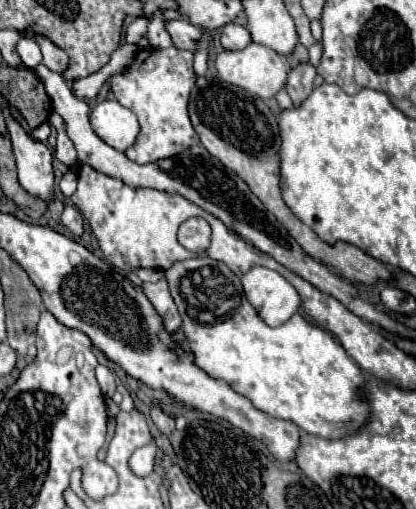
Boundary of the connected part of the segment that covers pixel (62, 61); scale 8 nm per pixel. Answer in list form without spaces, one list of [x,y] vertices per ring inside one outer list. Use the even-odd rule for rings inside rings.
[[[38,35],[38,37],[36,37],[36,43],[40,45],[42,55],[44,55],[42,63],[44,63],[50,71],[62,73],[62,71],[68,67],[68,55],[66,55],[62,49],[58,49],[58,47],[48,39],[48,37]]]

